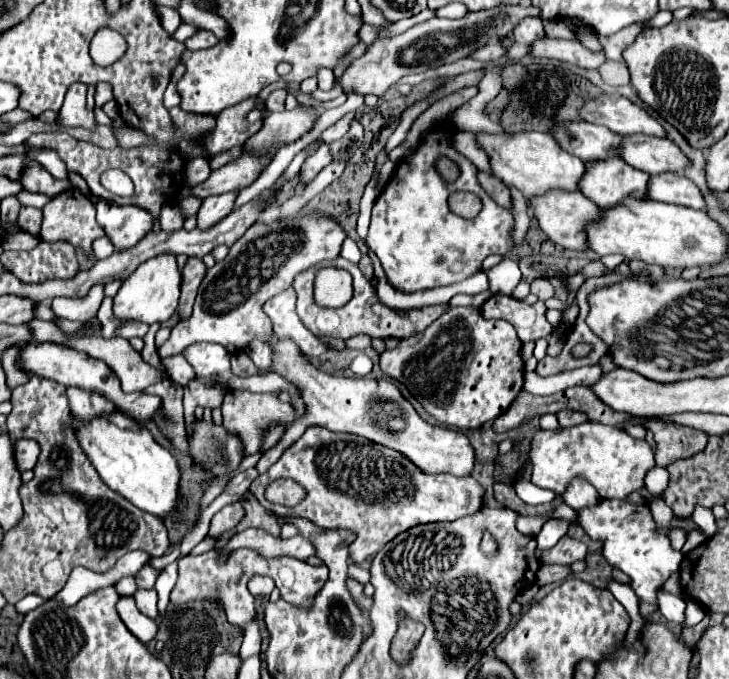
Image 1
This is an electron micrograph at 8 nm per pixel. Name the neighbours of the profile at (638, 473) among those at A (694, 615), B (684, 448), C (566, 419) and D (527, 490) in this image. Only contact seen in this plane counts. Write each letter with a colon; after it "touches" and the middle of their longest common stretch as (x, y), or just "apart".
A: apart
B: touches (654, 458)
C: touches (576, 425)
D: touches (543, 488)

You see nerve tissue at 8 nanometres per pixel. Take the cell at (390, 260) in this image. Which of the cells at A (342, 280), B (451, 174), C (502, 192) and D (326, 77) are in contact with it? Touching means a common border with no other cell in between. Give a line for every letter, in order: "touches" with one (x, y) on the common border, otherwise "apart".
A: apart
B: touches (452, 162)
C: touches (488, 194)
D: apart

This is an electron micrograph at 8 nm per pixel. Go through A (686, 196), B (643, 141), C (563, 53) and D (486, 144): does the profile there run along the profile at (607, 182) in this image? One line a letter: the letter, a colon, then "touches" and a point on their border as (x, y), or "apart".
A: touches (647, 186)
B: touches (632, 166)
C: apart
D: touches (582, 176)

